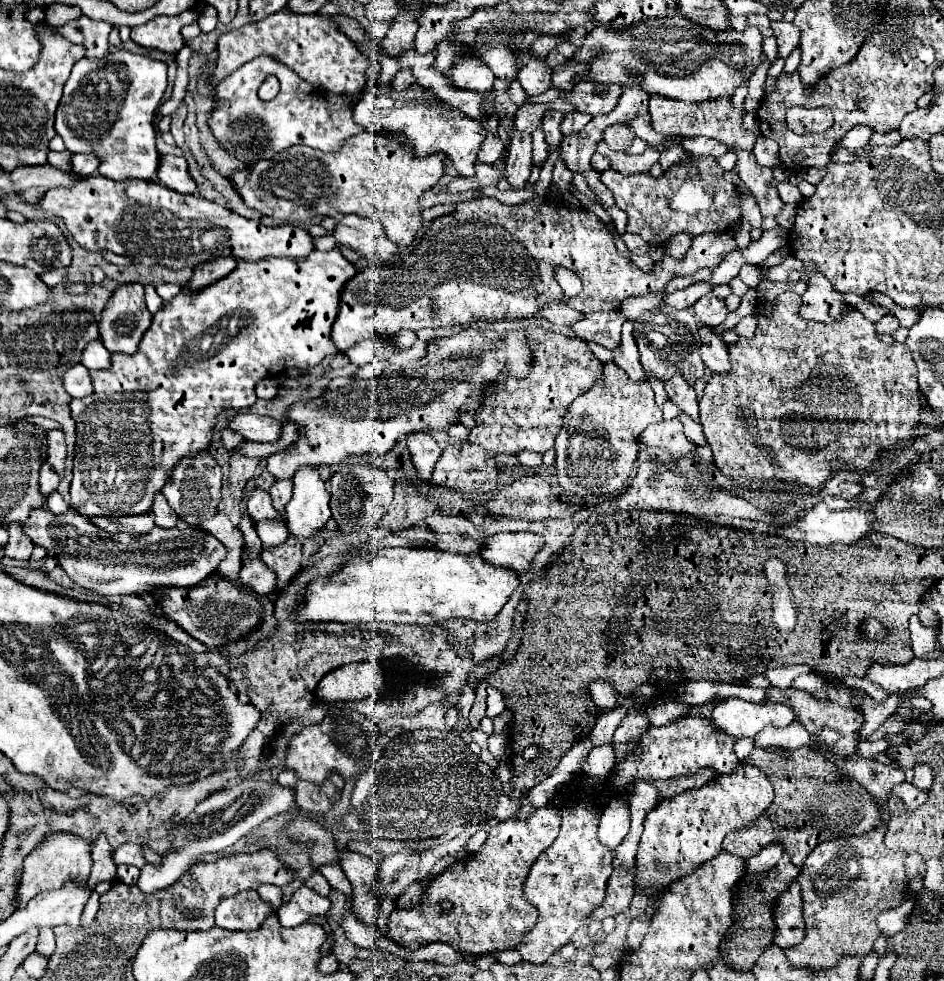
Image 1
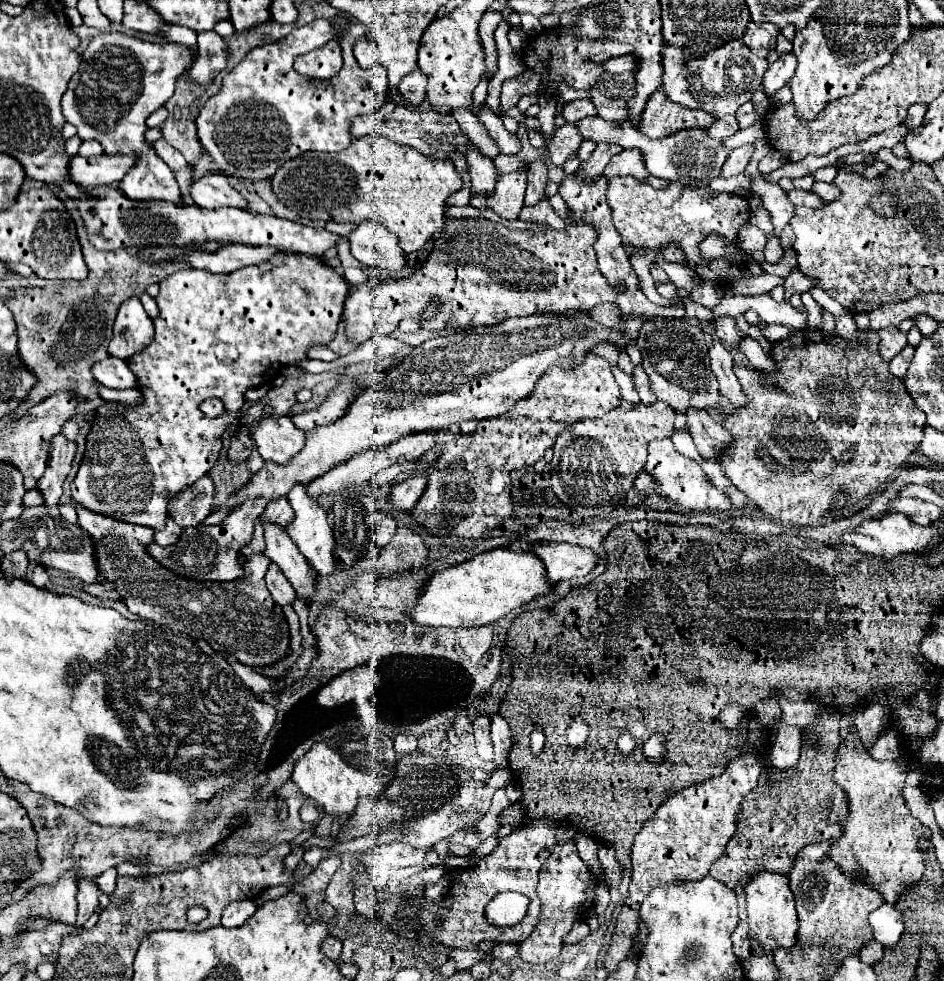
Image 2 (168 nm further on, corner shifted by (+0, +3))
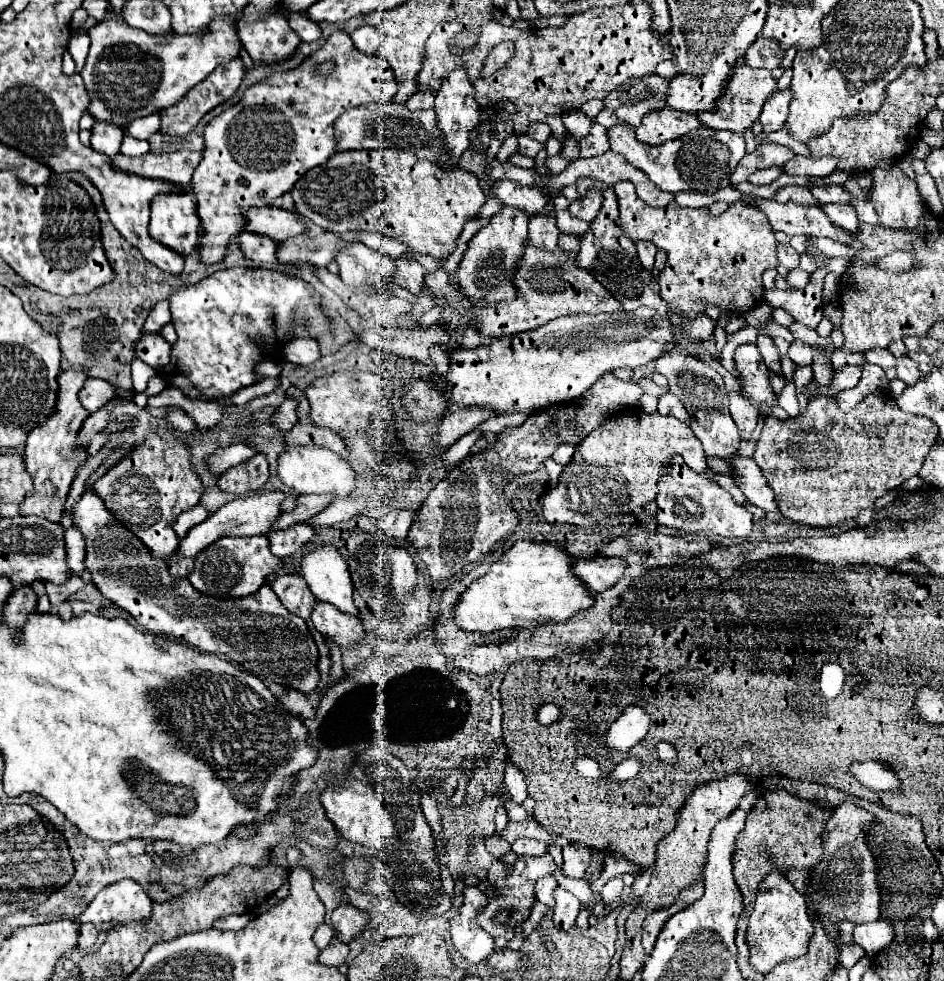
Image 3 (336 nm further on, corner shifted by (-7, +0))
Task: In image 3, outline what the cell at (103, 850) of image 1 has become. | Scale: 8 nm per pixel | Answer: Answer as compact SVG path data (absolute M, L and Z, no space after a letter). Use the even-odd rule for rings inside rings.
M84 924L84 926L80 928L80 940L78 940L78 946L84 950L84 948L92 946L92 944L96 942L96 938L98 938L96 926L94 926L94 924Z

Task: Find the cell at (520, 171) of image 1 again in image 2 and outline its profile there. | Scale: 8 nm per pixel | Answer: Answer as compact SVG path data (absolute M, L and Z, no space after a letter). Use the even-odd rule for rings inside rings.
M517 171L517 173L507 173L501 175L495 195L487 199L487 207L495 211L499 217L507 221L519 219L519 211L523 207L523 195L527 187L527 171Z

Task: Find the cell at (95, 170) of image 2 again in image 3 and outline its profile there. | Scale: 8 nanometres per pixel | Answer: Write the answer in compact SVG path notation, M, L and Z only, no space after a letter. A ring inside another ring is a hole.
M186 150L172 152L172 154L148 152L144 156L136 156L136 158L118 154L112 158L112 168L130 172L136 176L152 178L152 180L188 184L200 158L202 158L202 152L186 152Z

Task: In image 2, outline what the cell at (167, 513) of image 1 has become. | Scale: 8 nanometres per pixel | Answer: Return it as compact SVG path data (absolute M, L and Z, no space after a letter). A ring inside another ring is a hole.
M169 517L165 529L163 531L155 531L155 543L159 543L161 547L175 545L179 541L179 535L181 535L181 527Z

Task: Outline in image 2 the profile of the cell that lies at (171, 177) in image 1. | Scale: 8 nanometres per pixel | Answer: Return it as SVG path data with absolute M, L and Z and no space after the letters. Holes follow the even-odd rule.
M205 175L191 183L191 197L203 209L237 207L249 211L249 203L239 195L239 191L223 175Z

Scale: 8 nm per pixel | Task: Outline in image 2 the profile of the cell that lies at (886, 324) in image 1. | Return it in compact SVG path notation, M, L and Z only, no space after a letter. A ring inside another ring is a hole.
M887 327L879 331L879 355L883 357L883 361L891 361L905 345L907 345L907 337L905 333L901 333L895 327Z

